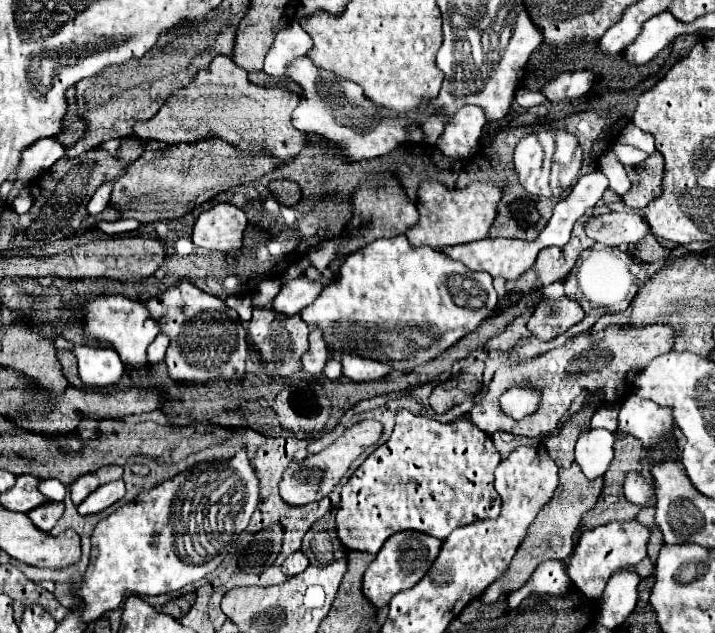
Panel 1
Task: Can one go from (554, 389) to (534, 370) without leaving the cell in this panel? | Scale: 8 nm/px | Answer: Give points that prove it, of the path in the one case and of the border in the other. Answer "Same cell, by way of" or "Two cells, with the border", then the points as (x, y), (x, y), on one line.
Same cell, by way of (546, 377)

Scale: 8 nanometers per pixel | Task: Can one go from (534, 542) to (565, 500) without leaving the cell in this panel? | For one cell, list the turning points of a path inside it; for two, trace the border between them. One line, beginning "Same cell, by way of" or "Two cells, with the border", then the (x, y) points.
Same cell, by way of (551, 518)

